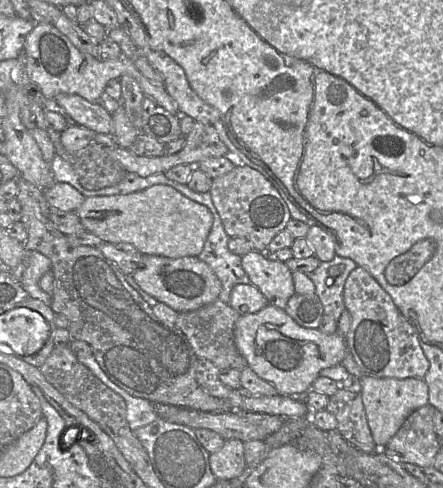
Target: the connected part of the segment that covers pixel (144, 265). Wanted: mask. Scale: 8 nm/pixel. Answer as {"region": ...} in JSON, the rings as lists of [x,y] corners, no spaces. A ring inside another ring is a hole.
{"region":[[[143,255],[142,262],[132,274],[132,278],[141,290],[178,313],[194,311],[214,302],[222,289],[222,284],[213,270],[197,256],[168,258]]]}

